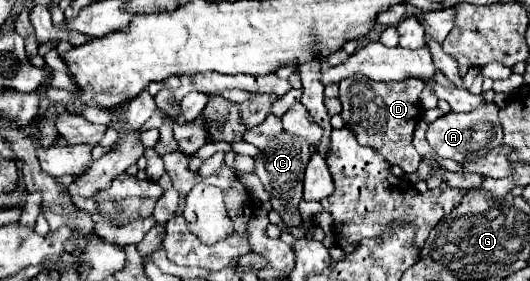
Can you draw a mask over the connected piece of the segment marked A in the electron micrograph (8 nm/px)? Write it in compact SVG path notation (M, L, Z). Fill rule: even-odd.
M485 103L471 113L455 113L449 111L445 117L433 121L427 129L427 141L443 159L453 159L457 163L463 161L477 161L485 157L491 149L499 147L503 141L503 129L497 117L499 107L495 103Z

